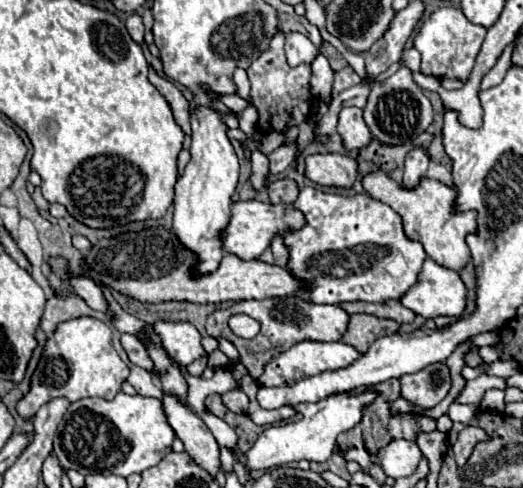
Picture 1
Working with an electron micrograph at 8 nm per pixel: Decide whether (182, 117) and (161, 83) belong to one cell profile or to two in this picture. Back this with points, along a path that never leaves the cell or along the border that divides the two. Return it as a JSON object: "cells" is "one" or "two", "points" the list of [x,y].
{"cells":"one","points":[[177,110]]}

